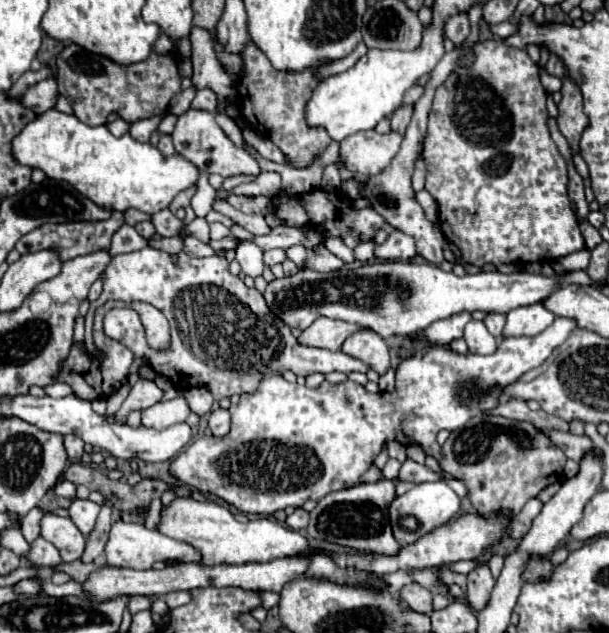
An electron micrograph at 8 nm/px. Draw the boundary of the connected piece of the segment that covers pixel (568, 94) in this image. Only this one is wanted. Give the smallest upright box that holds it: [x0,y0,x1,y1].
[557,78,589,154]

